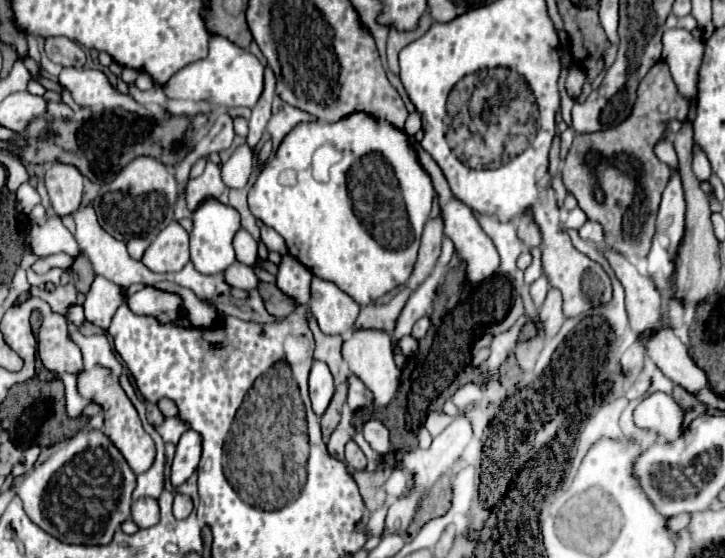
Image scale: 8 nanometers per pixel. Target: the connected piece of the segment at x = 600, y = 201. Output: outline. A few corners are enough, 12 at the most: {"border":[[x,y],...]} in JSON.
{"border":[[666,62],[630,116],[576,134],[562,180],[608,250],[646,258],[688,100]]}

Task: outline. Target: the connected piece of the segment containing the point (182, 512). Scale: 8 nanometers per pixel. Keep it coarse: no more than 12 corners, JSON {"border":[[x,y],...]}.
{"border":[[176,494],[174,516],[188,518],[192,512],[192,498]]}

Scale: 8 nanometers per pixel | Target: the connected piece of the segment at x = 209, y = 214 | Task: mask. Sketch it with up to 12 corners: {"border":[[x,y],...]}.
{"border":[[210,198],[194,214],[190,258],[224,272],[236,258],[238,212]]}

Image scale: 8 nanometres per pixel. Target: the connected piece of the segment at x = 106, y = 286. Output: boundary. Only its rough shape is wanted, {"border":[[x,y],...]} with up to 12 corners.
{"border":[[96,276],[84,300],[86,320],[108,328],[122,288]]}

